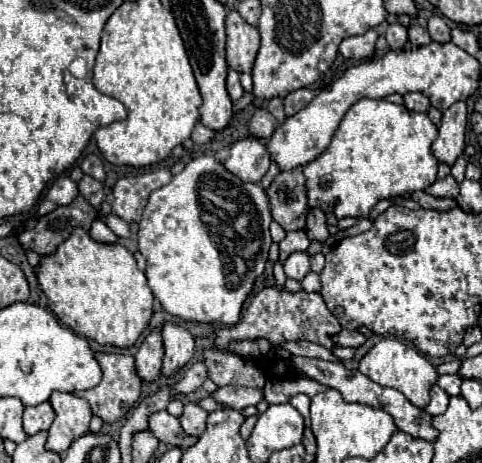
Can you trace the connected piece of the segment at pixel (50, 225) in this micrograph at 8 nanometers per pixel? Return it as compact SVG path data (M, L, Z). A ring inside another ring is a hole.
M77 195L69 205L57 207L53 213L41 217L35 227L23 229L19 233L19 241L25 249L33 249L39 255L49 255L71 235L73 227L83 227L89 231L97 215L99 211L85 197Z

